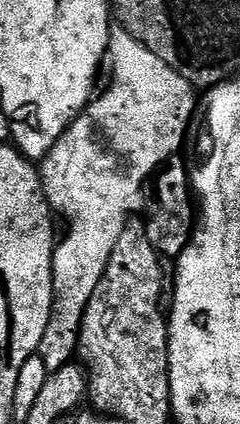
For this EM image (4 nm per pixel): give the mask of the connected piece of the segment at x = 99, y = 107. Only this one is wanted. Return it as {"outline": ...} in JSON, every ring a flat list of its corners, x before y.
{"outline":[[114,25,110,28,110,50,108,52,108,71,110,67,110,83,111,87,106,92,99,94,90,100,86,110,82,111,70,123,70,128,62,134,60,141,56,141,56,145,52,145,52,149,40,160,40,174,42,176,42,184,44,185,44,193,46,199,50,203,50,210,59,220,66,222,66,236,57,240,54,248,54,308,50,314,48,321,48,329,44,333,44,337,38,346,37,358,44,361,47,372,55,371,71,362,75,358,78,349,78,330,82,328,82,318,88,309,88,301,92,297,92,293,96,289,96,285,104,277,108,261,112,257,112,253,116,249,116,241,120,241,120,233,126,227,130,215,133,211,141,212,144,207,144,188,147,186,148,180,153,176,154,172,161,167,162,162,171,159,173,155,179,154,183,149,182,142,186,139,186,130,190,127,190,118,195,118,196,103,194,107,194,95,196,88,188,81,184,81,184,77,180,77,180,73,176,73,176,69,172,69,168,65,164,65,164,61,160,61,160,57,156,57,156,53,152,53,152,49,148,49,140,41,136,41,136,37,129,35,121,25]]}

